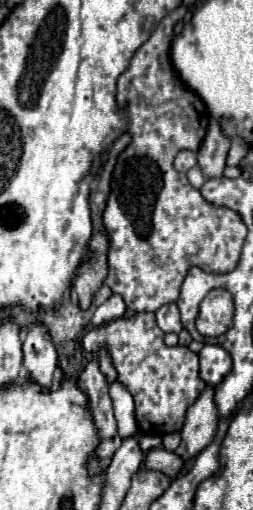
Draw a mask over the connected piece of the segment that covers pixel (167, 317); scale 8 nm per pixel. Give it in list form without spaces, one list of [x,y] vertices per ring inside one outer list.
[[[176,303],[162,305],[162,307],[156,311],[156,321],[158,321],[158,327],[160,327],[164,333],[180,333],[180,331],[182,331],[180,313],[178,313]]]

